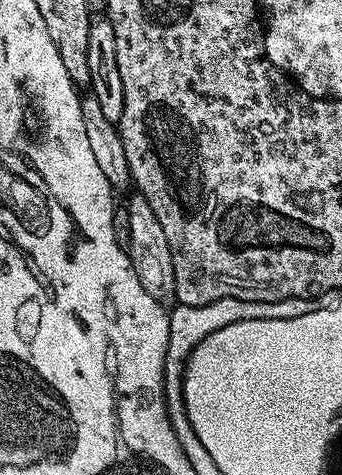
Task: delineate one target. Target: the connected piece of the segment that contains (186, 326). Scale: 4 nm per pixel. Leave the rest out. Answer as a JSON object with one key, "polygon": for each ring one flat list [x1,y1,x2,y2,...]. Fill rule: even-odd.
{"polygon":[[220,298,216,302,208,302,204,306,188,306,178,304,169,309,170,329,168,330,168,354,166,355,166,400,172,403,171,413,182,414,186,411,186,401,182,396,183,377,186,375,186,365,194,348,204,342,218,330,232,326,236,322,249,320,287,320,300,314,312,314,324,306,318,298,288,298,276,302,252,302,244,298]]}

